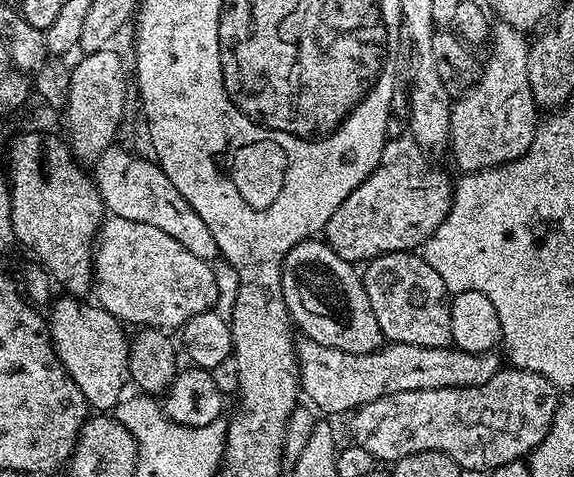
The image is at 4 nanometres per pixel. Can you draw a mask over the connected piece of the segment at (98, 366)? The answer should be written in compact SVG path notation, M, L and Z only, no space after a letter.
M68 295L61 297L52 302L51 315L47 317L53 349L83 391L90 408L101 413L110 412L124 398L124 389L130 384L130 336L122 322L101 306Z

